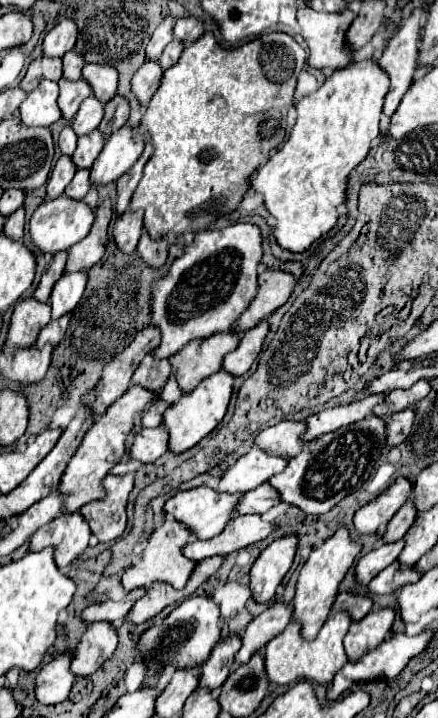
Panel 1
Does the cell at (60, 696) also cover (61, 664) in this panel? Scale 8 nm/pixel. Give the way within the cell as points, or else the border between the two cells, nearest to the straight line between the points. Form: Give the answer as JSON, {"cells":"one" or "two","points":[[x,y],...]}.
{"cells":"one","points":[[61,680]]}

